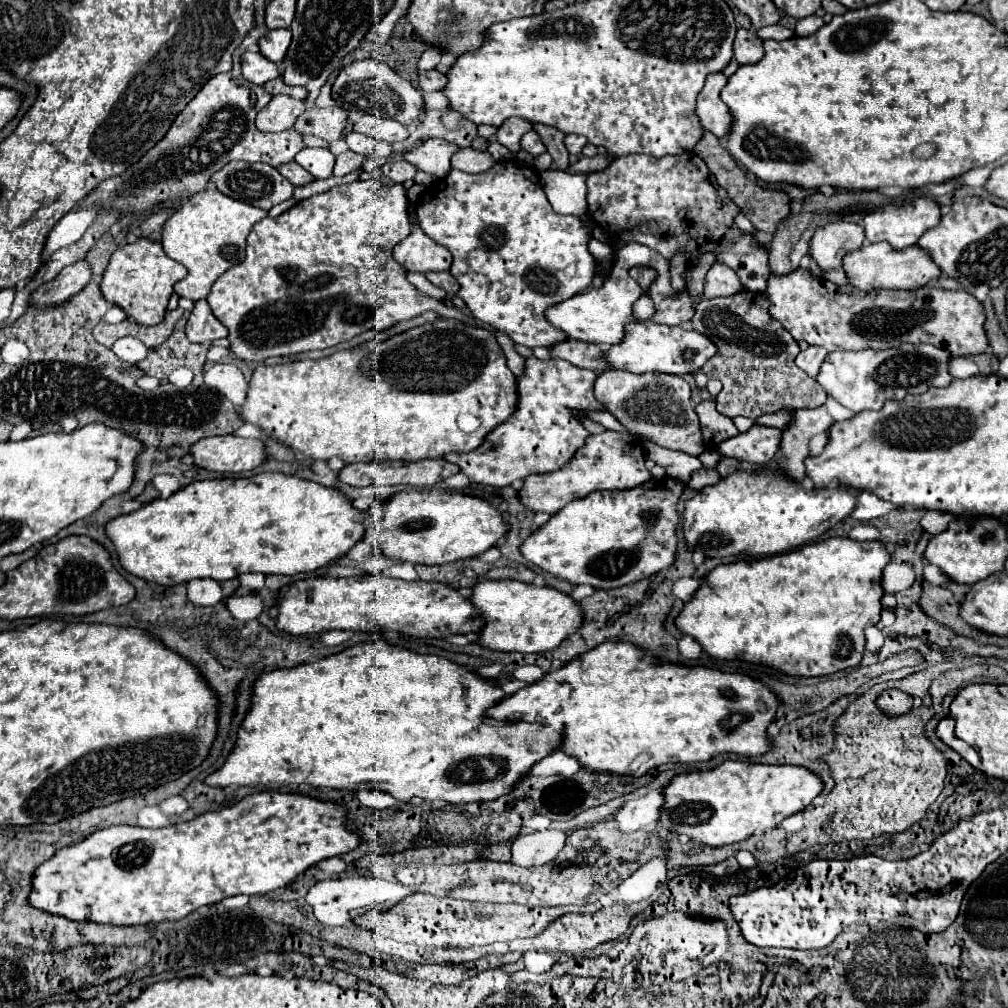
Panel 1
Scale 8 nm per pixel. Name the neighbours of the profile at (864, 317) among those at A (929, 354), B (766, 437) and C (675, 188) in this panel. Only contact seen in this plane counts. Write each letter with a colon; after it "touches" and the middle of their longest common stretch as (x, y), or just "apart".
A: touches (896, 347)
B: apart
C: touches (767, 282)

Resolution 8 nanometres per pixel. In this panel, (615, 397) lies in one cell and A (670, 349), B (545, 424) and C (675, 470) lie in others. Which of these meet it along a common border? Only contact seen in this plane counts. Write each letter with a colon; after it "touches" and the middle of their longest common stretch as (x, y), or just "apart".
A: touches (649, 372)
B: touches (597, 396)
C: touches (670, 448)

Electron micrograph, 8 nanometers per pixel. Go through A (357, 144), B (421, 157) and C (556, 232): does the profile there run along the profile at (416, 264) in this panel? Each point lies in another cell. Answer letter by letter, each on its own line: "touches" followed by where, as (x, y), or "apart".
A: apart
B: apart
C: touches (438, 244)

